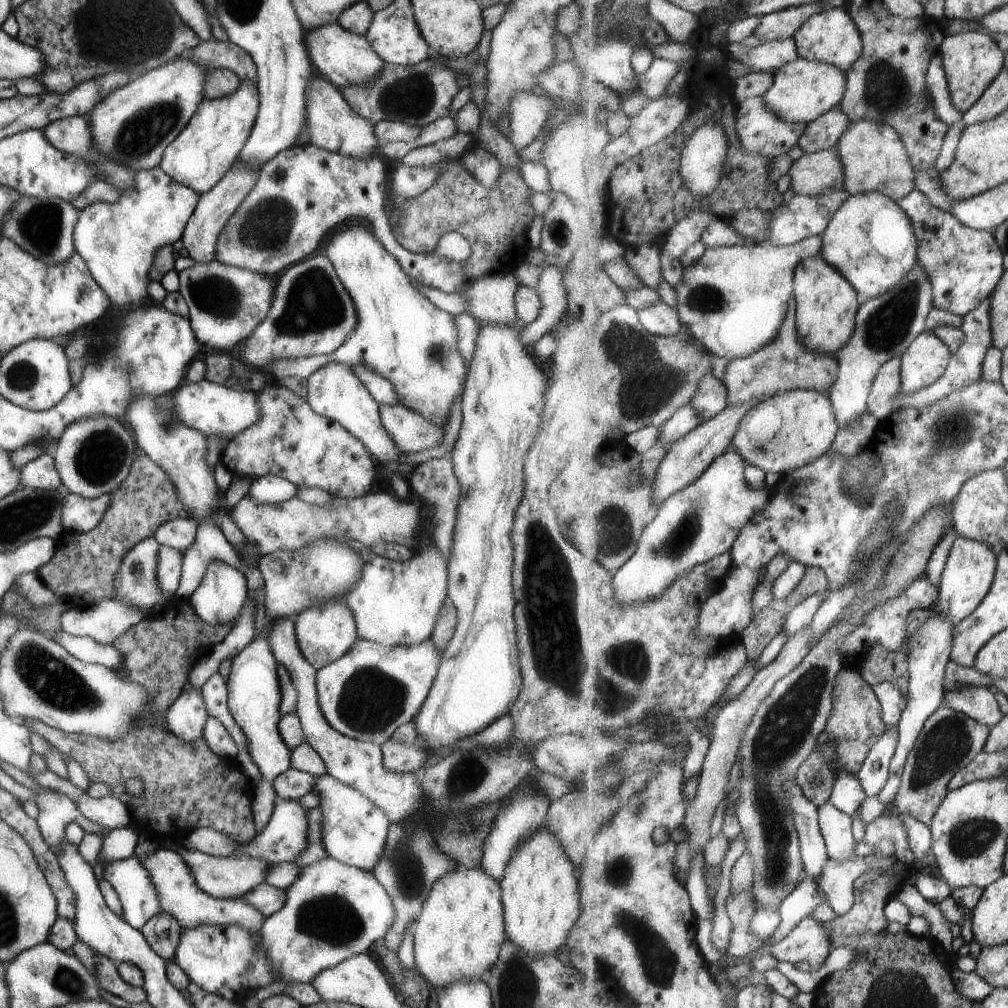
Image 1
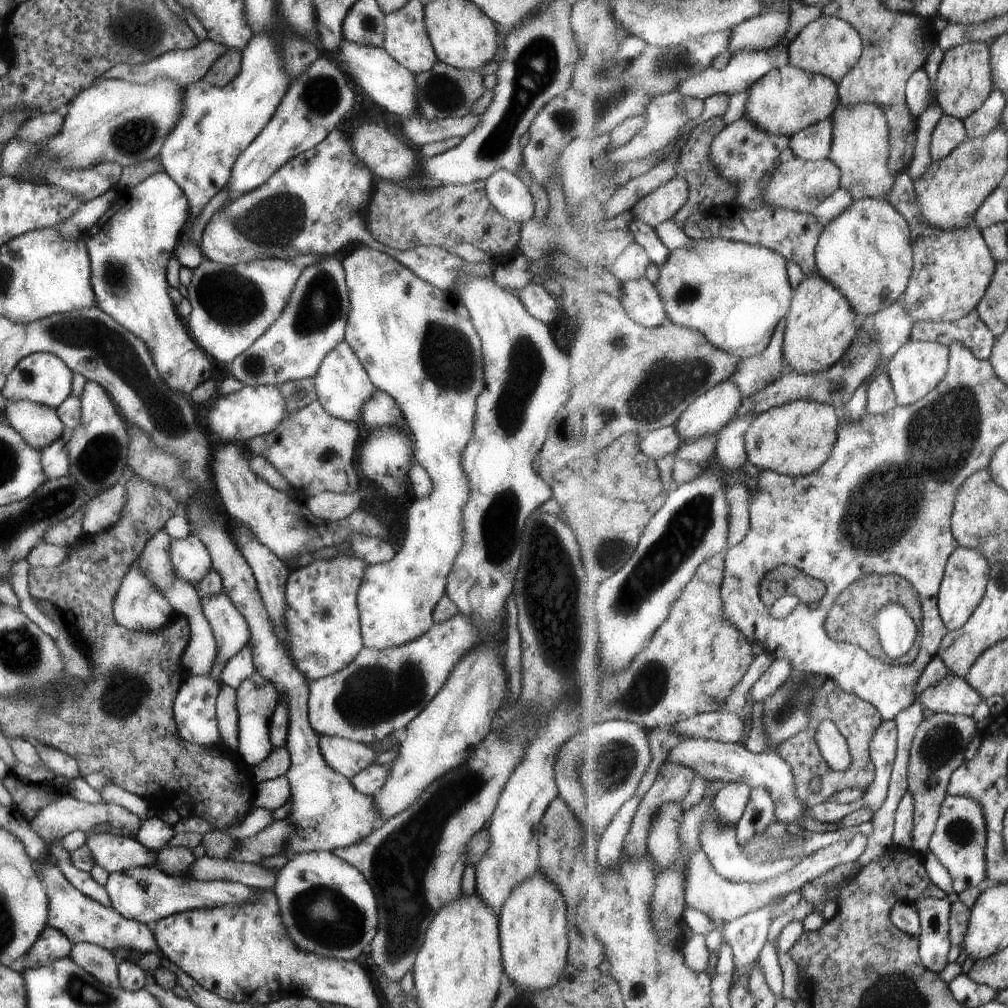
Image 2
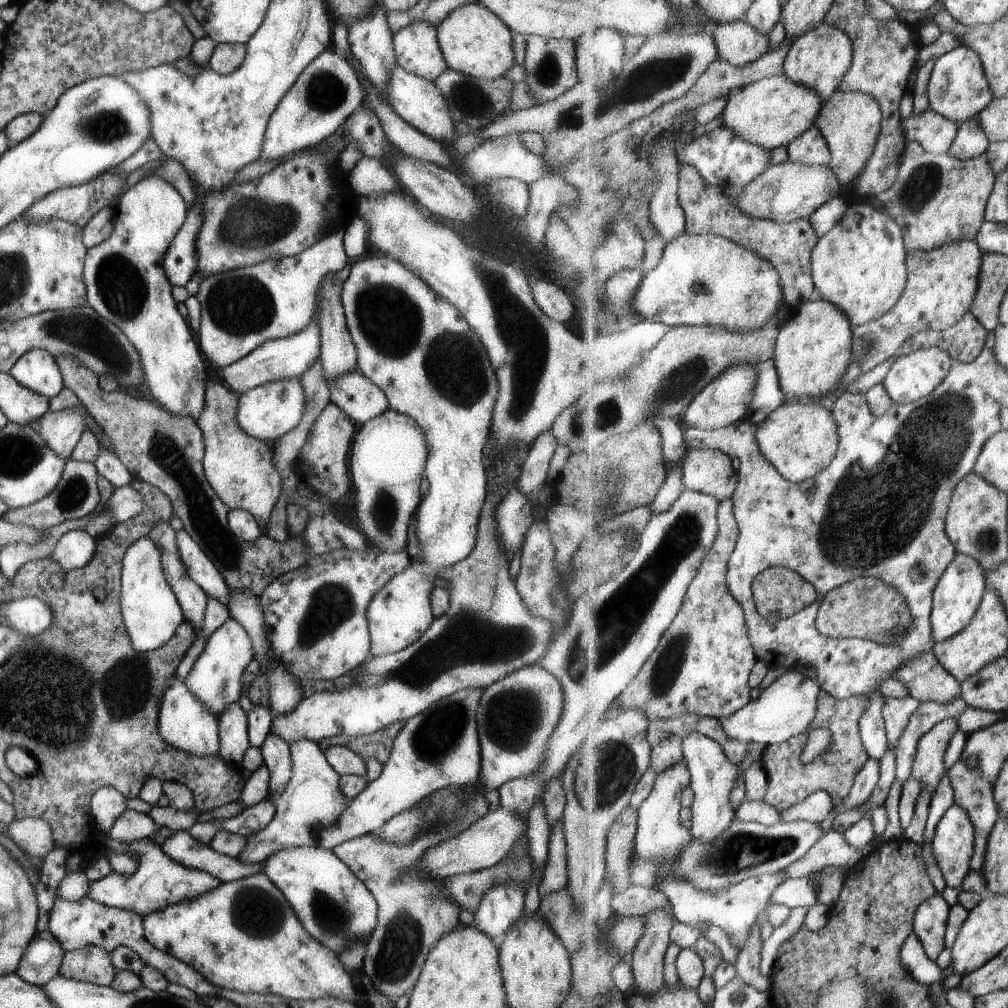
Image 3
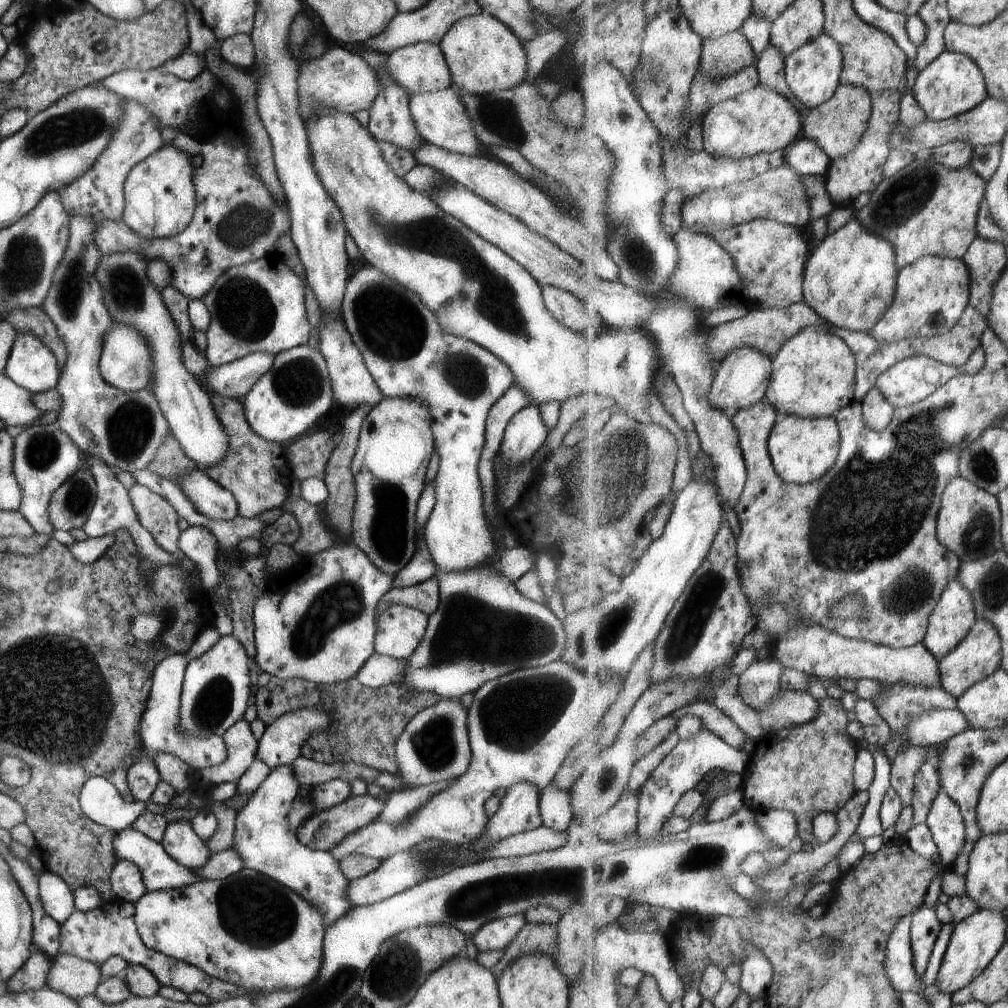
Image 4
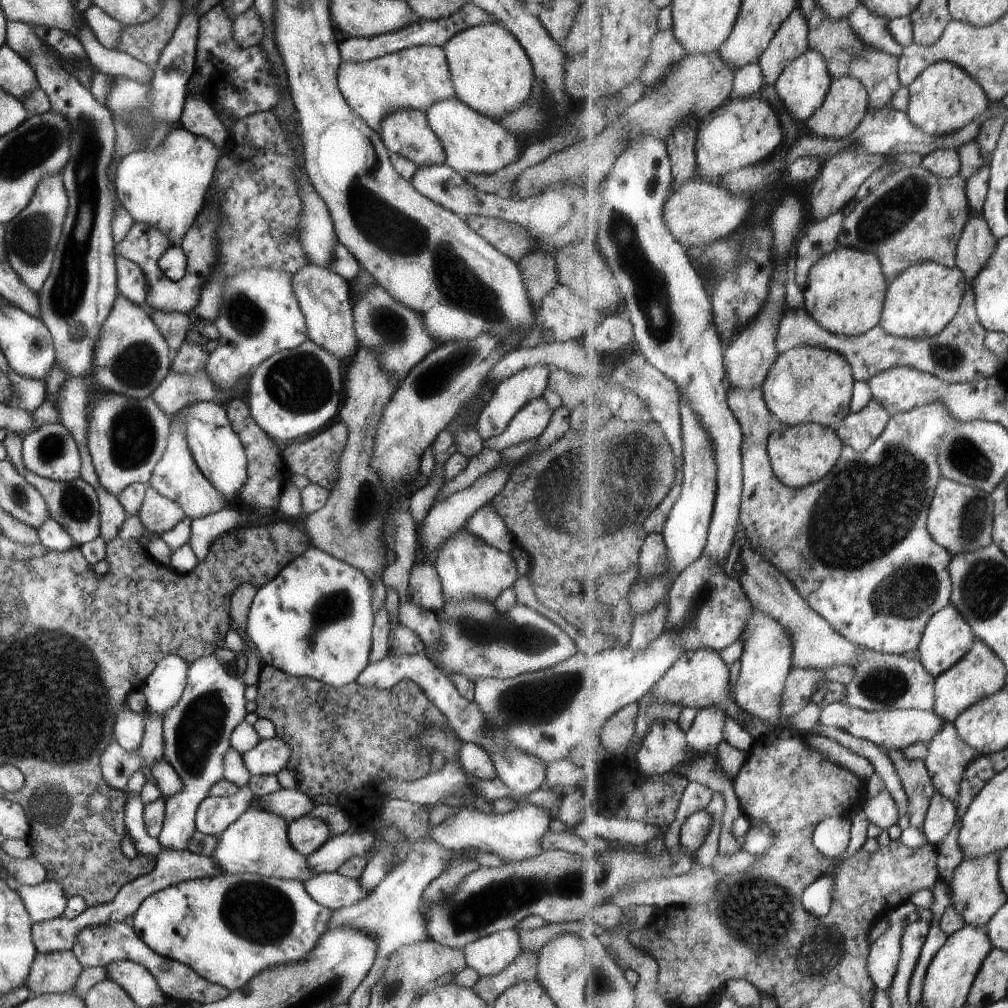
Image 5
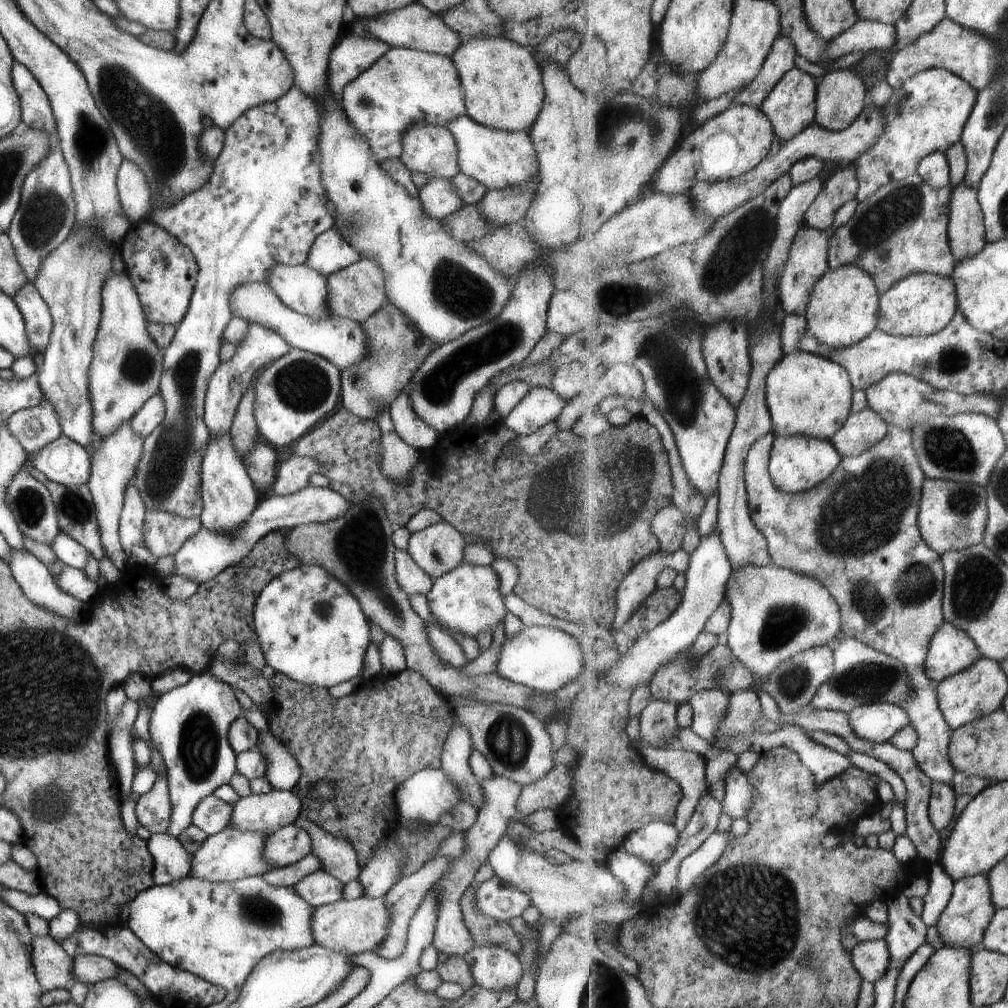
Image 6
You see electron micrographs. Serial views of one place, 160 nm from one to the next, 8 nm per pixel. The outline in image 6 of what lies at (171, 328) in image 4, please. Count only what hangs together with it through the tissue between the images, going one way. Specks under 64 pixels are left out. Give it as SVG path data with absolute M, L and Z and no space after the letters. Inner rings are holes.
M229 433L217 437L208 436L199 468L202 500L200 524L210 531L235 532L257 506L257 493L242 460L235 454Z

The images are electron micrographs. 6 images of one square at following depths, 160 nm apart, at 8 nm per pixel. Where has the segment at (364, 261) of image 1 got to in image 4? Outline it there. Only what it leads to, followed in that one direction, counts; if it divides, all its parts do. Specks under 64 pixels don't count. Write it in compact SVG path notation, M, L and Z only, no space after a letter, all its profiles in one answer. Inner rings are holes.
M364 263L347 279L340 306L340 318L382 396L415 397L427 405L439 464L437 474L432 480L435 502L422 531L434 566L442 571L464 571L470 567L498 561L498 573L514 583L532 568L536 554L521 543L501 552L492 543L482 509L482 490L478 477L478 460L485 436L485 417L493 402L514 382L511 370L477 343L444 331L435 315L416 294ZM403 605L388 607L376 617L374 652L406 659L424 635L428 616Z

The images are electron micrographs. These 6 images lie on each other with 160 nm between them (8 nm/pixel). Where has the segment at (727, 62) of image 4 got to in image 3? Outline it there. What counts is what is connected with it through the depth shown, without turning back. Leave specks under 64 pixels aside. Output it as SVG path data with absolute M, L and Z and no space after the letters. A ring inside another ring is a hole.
M735 21L711 27L715 39L718 59L744 67L768 53L770 35L764 35L747 21Z

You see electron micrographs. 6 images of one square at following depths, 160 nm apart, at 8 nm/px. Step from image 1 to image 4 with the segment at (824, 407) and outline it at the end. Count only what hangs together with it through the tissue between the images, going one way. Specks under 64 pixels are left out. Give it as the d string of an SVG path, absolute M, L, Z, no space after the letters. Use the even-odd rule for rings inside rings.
M781 414L770 434L770 457L788 483L806 485L820 480L838 462L842 439L834 417L809 418Z

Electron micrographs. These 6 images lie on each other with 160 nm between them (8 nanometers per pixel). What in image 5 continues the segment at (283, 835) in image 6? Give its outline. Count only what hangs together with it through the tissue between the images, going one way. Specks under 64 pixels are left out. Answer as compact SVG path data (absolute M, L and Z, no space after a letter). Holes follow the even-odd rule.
M309 815L288 823L286 831L290 845L304 857L317 850L331 836L329 824Z

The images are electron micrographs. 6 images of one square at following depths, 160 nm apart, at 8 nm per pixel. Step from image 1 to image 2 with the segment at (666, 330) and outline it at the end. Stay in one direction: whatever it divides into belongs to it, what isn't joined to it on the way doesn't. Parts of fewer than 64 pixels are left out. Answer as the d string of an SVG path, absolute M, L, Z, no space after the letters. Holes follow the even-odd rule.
M646 276L628 280L622 284L622 288L619 300L637 324L657 328L669 321L657 287Z

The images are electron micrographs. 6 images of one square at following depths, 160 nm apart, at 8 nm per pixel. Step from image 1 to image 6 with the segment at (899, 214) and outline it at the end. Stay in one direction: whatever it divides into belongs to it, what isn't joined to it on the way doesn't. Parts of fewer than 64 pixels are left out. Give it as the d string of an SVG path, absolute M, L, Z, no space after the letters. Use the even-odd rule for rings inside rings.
M857 265L829 270L815 283L805 318L819 342L842 349L858 345L878 329L881 296L874 278Z

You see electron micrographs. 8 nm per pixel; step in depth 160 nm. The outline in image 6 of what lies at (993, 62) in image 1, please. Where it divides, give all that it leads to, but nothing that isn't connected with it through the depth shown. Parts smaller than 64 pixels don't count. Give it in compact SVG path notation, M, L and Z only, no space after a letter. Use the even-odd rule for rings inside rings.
M931 69L912 76L899 89L893 89L892 99L884 107L887 116L884 118L884 133L877 139L873 147L866 153L861 153L851 164L857 171L859 202L866 201L882 186L897 182L918 172L918 164L922 158L933 153L946 153L952 146L962 140L963 131L971 113L978 101L978 90L971 86L964 78L947 69Z

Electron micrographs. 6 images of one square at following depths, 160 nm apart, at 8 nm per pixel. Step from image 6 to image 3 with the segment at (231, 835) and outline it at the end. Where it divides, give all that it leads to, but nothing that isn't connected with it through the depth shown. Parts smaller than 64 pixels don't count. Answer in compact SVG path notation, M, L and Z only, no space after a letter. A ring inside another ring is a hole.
M268 733L260 746L262 761L269 771L268 793L265 801L273 804L276 798L284 792L284 786L292 773L292 760L288 744L278 736ZM285 847L262 861L262 873L283 893L305 932L335 954L355 941L367 940L376 925L376 902L367 887L333 854L321 847Z

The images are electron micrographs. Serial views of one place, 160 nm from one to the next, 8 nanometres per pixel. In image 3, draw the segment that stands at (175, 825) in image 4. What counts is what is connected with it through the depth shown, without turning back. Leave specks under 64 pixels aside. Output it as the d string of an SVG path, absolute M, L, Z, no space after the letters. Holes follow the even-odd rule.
M184 830L172 832L160 844L160 849L172 861L190 869L205 871L220 881L232 881L248 874L262 873L262 862L256 865L243 864L236 858L215 852L209 845L201 844Z

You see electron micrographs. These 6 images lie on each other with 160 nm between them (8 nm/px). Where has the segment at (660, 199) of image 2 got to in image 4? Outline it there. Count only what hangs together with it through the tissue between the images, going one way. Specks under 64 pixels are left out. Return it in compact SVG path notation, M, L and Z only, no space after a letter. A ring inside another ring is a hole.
M755 219L736 227L714 230L710 236L721 243L737 263L738 273L742 275L746 287L744 294L749 308L782 309L804 302L803 283L811 253L803 236L793 225L776 220Z

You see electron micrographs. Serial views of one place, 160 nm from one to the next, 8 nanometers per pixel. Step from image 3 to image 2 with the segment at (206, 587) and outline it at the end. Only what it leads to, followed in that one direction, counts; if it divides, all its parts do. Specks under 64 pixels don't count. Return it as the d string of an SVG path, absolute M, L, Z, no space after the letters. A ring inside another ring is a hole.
M191 532L180 539L170 539L169 556L177 578L197 584L212 568L209 553L200 538Z

